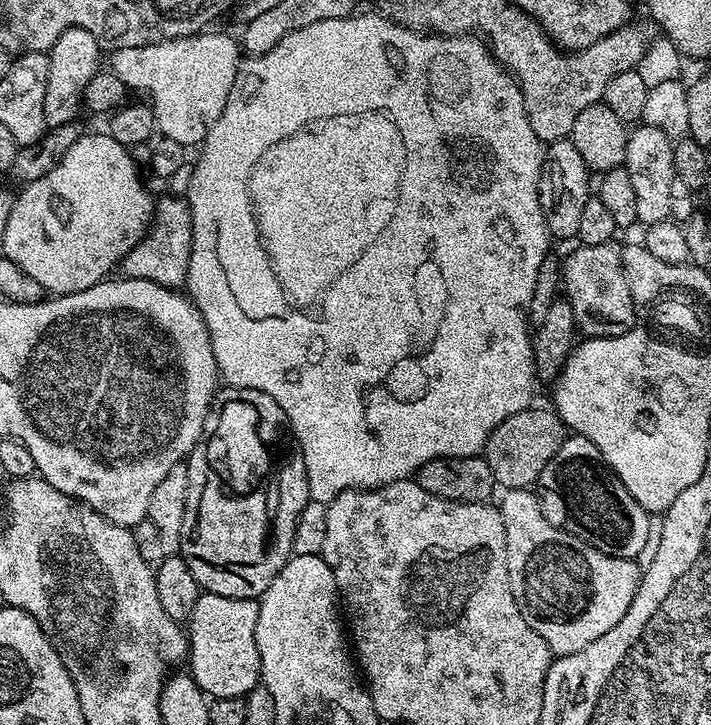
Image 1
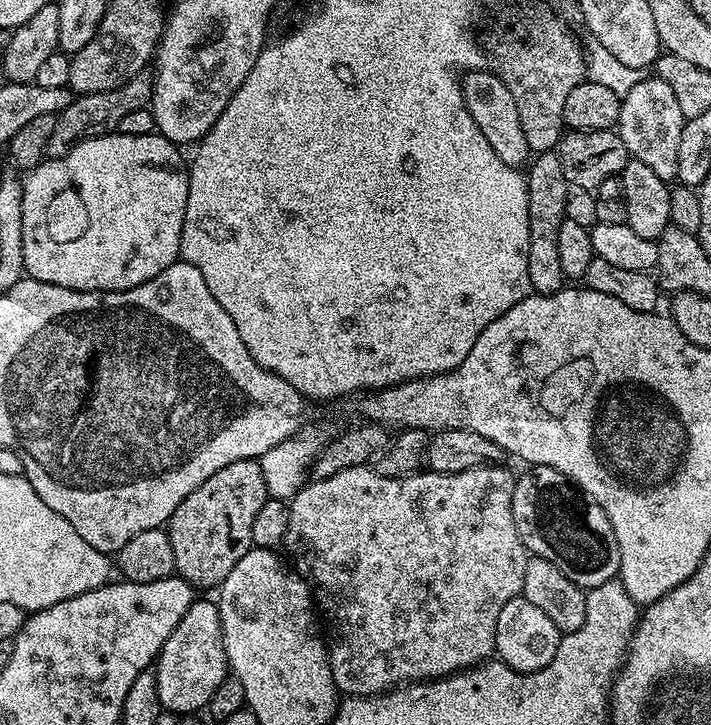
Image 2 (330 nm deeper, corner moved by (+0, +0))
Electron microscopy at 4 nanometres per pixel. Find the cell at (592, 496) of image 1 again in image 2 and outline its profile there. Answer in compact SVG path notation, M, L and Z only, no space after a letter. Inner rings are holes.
M545 464L531 465L516 476L512 513L518 538L534 556L554 562L570 582L585 590L617 579L620 571L618 538L606 518L606 510L581 494L558 470Z

